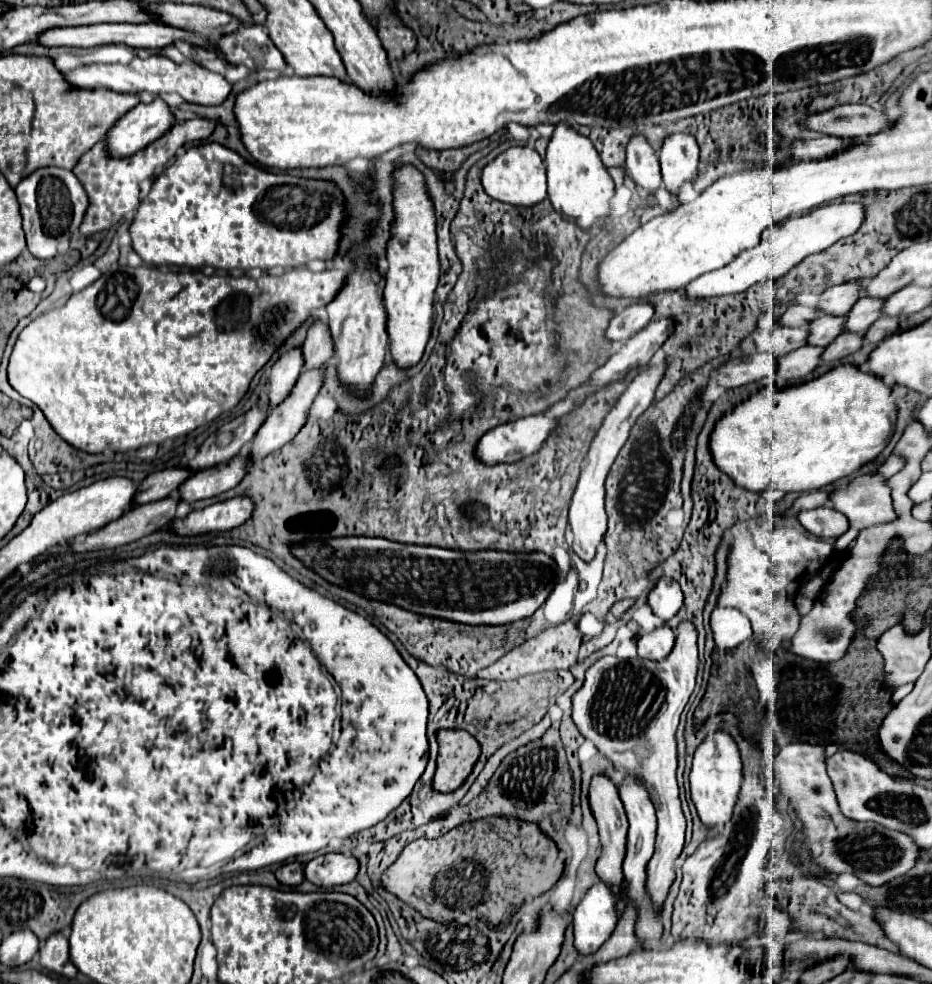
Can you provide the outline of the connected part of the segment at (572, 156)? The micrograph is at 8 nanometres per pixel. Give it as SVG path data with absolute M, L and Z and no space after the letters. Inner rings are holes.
M556 124L554 134L546 148L546 168L548 168L548 198L554 210L566 218L576 220L584 230L596 226L598 216L608 216L610 198L614 196L614 182L606 172L594 144L590 138L578 134L570 124Z

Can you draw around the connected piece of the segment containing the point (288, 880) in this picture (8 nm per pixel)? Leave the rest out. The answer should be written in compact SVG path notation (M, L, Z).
M288 862L276 870L276 878L284 886L298 886L304 880L302 866L298 862Z

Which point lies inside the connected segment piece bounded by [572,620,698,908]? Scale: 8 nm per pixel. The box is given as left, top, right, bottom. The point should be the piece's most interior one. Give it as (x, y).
(629, 709)

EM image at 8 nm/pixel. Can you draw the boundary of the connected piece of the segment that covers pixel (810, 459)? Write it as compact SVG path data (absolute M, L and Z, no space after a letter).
M840 364L828 374L800 386L784 390L774 390L774 386L768 386L736 406L728 416L720 418L716 432L712 432L712 458L716 460L718 468L722 468L738 486L746 490L820 490L826 484L850 476L864 464L872 462L888 446L896 418L896 398L892 394L892 388L886 386L882 378L876 378L870 372L862 372L854 364Z

